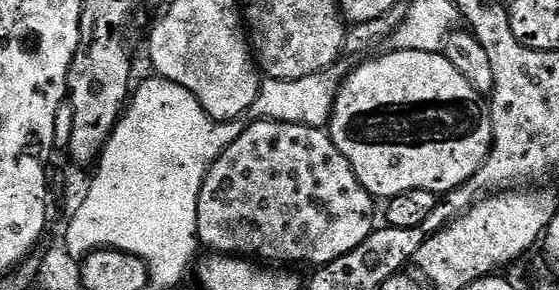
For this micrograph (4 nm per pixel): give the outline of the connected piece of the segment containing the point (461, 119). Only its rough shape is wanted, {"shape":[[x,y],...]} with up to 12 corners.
{"shape":[[442,53],[338,85],[328,132],[375,199],[445,195],[494,142]]}

